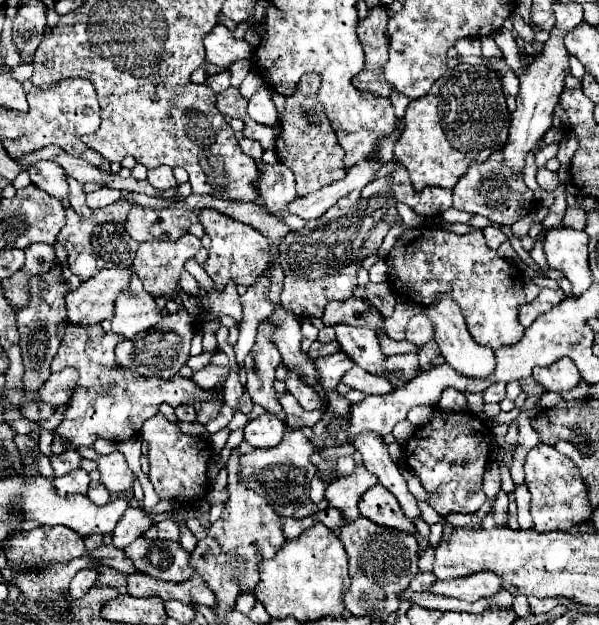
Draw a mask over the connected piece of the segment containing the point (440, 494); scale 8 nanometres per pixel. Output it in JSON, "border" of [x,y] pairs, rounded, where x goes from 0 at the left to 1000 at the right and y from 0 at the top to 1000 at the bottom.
{"border":[[[725,650],[718,675],[694,685],[674,723],[681,746],[705,768],[718,794],[715,806],[735,826],[755,819],[788,822],[808,806],[805,758],[818,739],[821,691],[801,669],[785,659],[741,659]]]}

